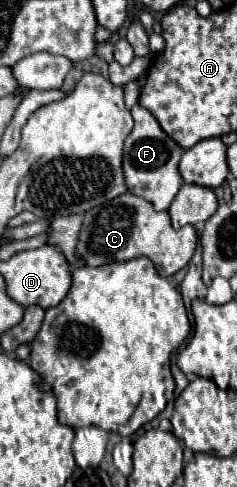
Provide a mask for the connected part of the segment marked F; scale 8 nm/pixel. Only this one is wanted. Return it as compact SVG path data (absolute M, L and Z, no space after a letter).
M138 103L132 107L132 117L134 129L124 143L124 163L122 163L128 191L150 201L156 211L166 211L176 193L180 191L180 187L184 185L184 179L178 173L182 147L162 131L154 115L148 109L140 107Z

